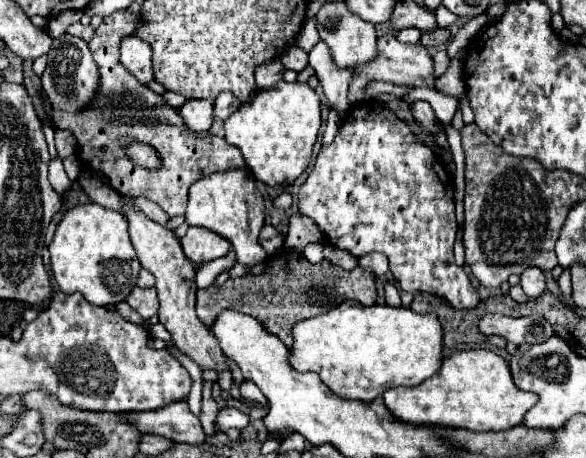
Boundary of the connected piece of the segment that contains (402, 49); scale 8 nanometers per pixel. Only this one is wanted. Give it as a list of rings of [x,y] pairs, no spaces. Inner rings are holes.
[[[384,34],[378,40],[378,60],[366,64],[364,68],[354,68],[354,84],[350,86],[350,104],[356,106],[362,102],[362,94],[364,94],[364,86],[370,80],[384,80],[408,90],[416,90],[416,88],[428,88],[428,90],[436,90],[436,80],[438,76],[434,74],[434,60],[430,56],[430,52],[420,46],[420,44],[402,44],[396,40],[394,34]]]

